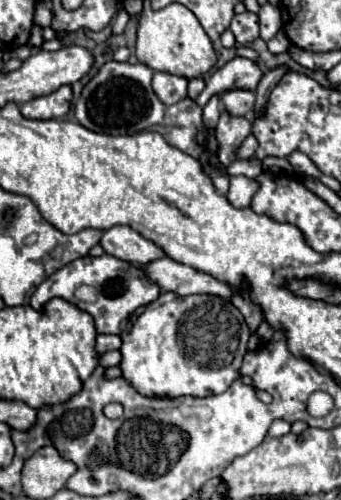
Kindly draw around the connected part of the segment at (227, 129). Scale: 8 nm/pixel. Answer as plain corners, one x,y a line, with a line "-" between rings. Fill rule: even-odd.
221,113
221,119
215,127
217,139
217,159
223,167
229,167
231,161
237,159
237,149
243,139
251,133
251,123
245,117
231,117
229,113

